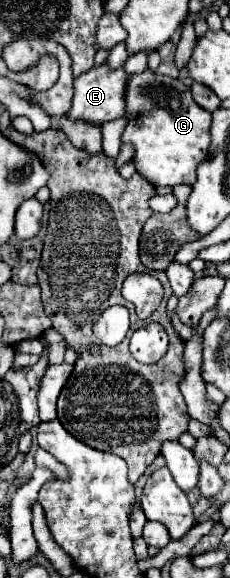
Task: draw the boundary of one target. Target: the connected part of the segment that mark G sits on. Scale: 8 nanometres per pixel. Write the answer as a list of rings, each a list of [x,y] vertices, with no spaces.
[[[145,69],[143,73],[133,73],[127,89],[125,89],[125,115],[127,115],[127,127],[123,131],[123,143],[131,143],[135,147],[133,163],[137,167],[137,173],[143,175],[151,185],[179,185],[179,183],[195,183],[195,169],[199,161],[207,157],[209,151],[209,127],[211,127],[211,113],[199,107],[193,97],[191,89],[183,85],[179,79],[173,79],[169,75],[155,73],[151,69]]]

